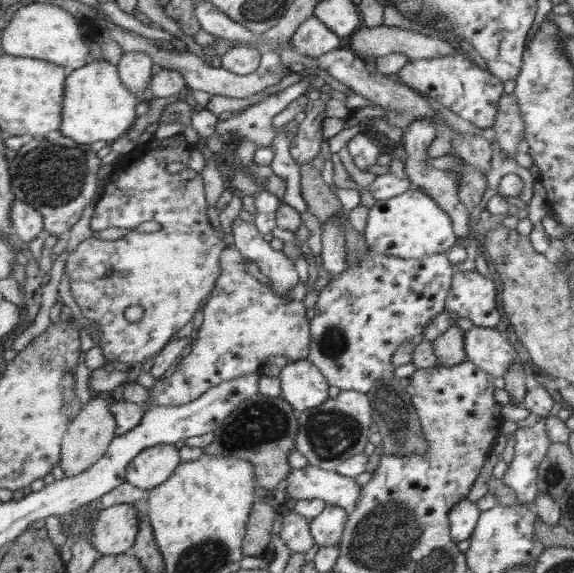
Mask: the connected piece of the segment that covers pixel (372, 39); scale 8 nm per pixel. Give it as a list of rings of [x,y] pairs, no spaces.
[[[383,25],[358,29],[350,35],[348,47],[364,60],[398,52],[407,55],[410,60],[459,54],[455,52],[455,46],[444,38]]]

